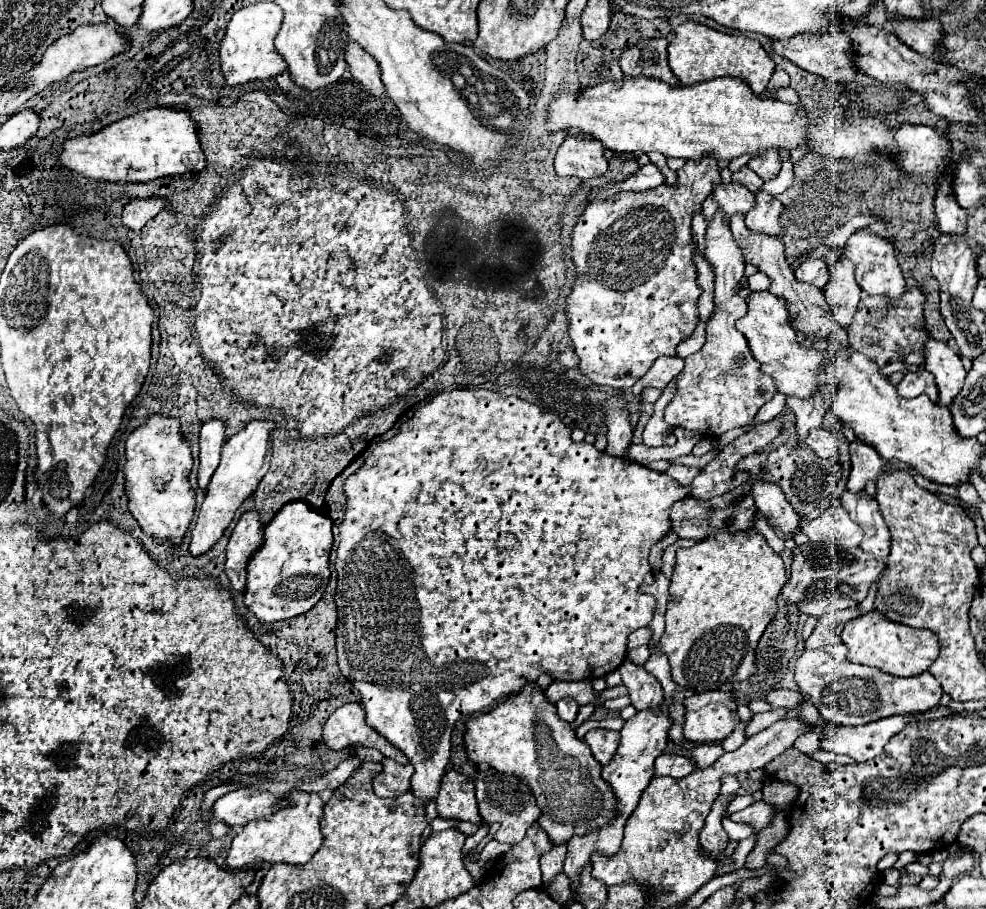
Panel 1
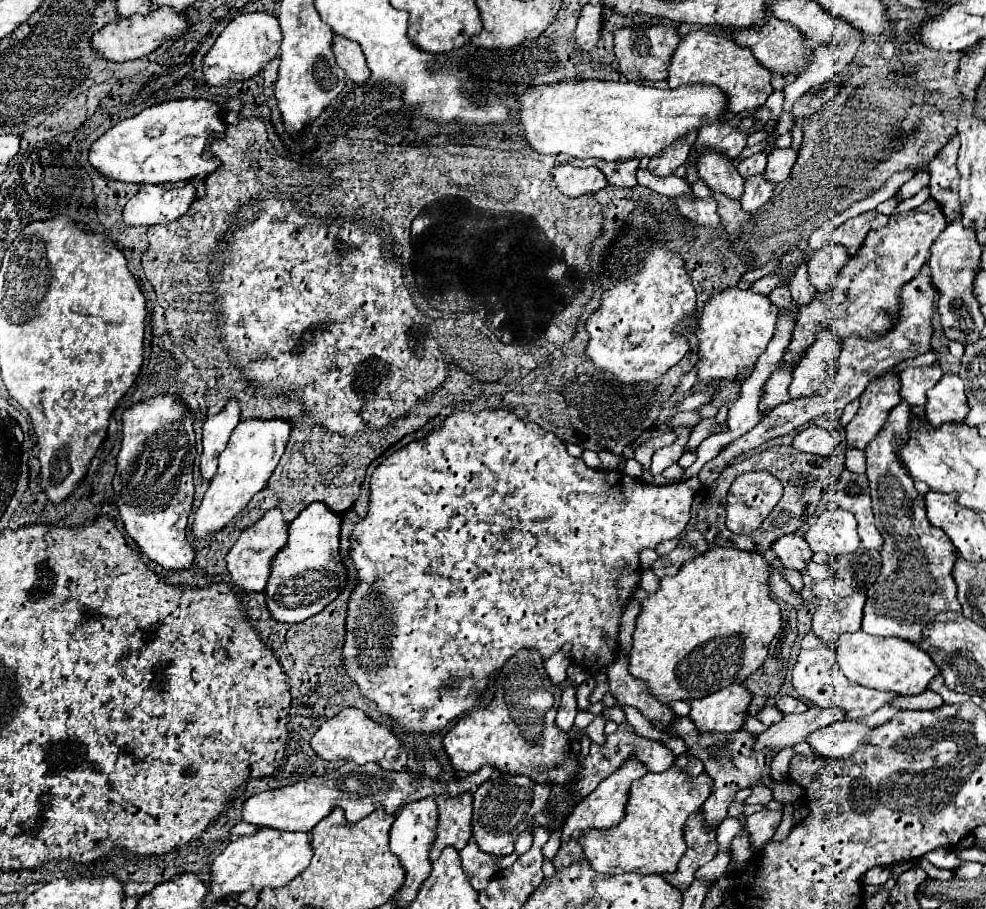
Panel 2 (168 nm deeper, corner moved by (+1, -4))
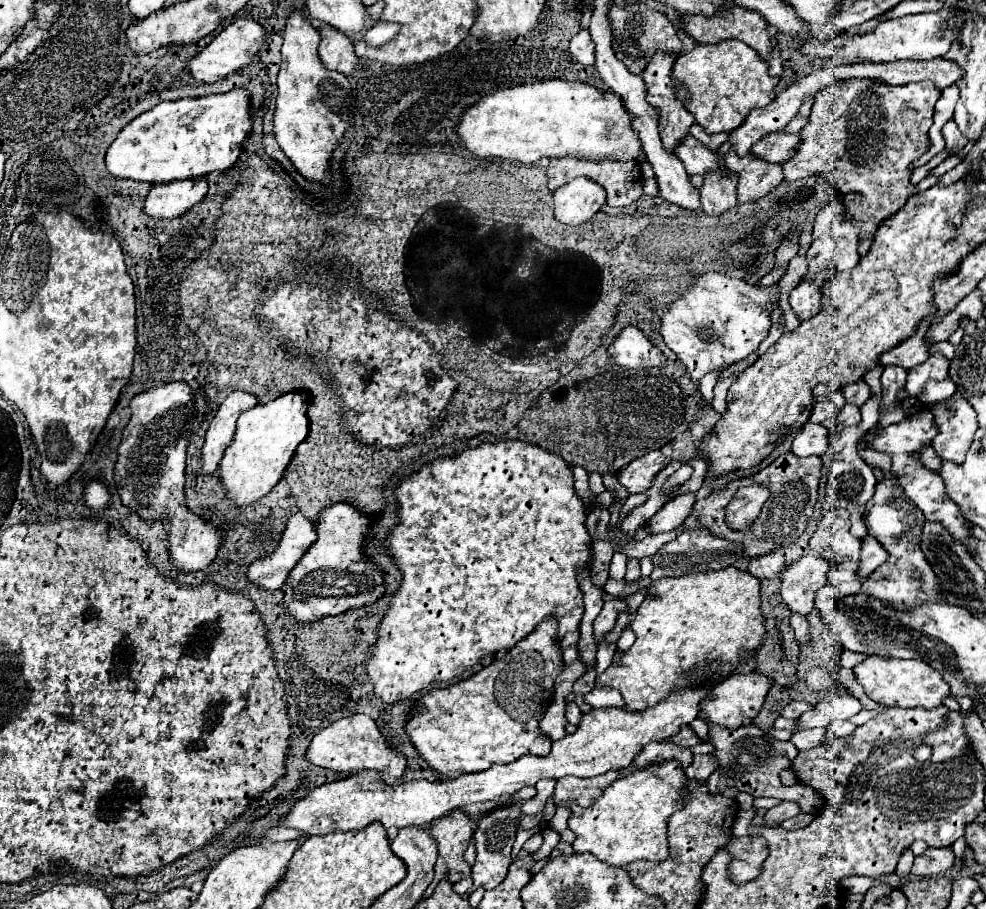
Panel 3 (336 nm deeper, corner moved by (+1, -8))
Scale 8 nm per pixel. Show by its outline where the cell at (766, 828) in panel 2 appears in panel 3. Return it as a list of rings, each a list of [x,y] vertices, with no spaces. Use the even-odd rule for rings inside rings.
[[[782,802],[780,806],[776,806],[776,808],[772,808],[772,810],[766,812],[766,816],[764,816],[764,824],[766,824],[766,826],[782,824],[784,820],[796,816],[798,812],[800,812],[800,806],[796,806],[794,802]]]

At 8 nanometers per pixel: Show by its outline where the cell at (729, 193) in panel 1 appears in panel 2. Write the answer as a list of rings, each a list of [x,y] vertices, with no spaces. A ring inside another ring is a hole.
[[[700,152],[700,156],[694,160],[690,158],[686,166],[688,164],[696,166],[698,176],[708,184],[710,190],[740,200],[744,192],[744,178],[736,172],[736,162],[732,158],[720,152]]]

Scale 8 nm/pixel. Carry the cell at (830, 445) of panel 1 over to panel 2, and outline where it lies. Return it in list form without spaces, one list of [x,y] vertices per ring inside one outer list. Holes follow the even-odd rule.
[[[808,426],[806,430],[798,432],[792,440],[792,446],[800,452],[810,452],[810,454],[818,454],[818,456],[830,456],[836,440],[832,438],[832,434],[826,428],[818,428],[818,426]]]

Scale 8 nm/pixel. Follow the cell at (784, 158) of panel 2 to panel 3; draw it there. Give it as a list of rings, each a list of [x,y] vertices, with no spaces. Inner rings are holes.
[[[848,80],[848,84],[832,84],[828,94],[818,94],[812,116],[808,124],[800,130],[800,144],[790,160],[782,164],[782,172],[786,180],[798,180],[812,174],[826,176],[842,194],[844,218],[860,228],[858,254],[864,256],[872,244],[876,228],[882,220],[898,212],[908,196],[916,194],[916,186],[910,184],[910,170],[908,164],[922,156],[930,142],[928,142],[928,128],[932,126],[934,104],[940,98],[940,90],[928,82],[904,84],[904,86],[886,86],[886,84],[872,84],[872,80]]]

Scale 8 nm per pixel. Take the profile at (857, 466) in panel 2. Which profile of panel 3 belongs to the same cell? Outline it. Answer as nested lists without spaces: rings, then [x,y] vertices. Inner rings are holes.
[[[872,368],[872,370],[866,372],[866,378],[864,380],[868,382],[872,394],[880,394],[882,392],[880,374],[882,374],[882,368]]]

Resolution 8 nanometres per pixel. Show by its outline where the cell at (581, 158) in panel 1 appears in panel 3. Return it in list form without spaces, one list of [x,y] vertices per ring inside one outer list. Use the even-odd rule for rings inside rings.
[[[580,176],[554,190],[554,216],[564,224],[582,224],[606,202],[606,190],[594,180]]]

